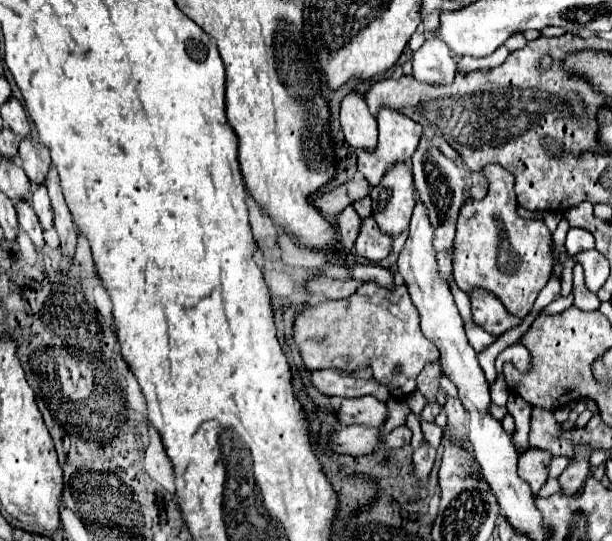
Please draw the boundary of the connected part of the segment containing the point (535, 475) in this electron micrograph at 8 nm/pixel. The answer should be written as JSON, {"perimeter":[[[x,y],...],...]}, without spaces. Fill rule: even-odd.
{"perimeter":[[[530,449],[518,461],[518,475],[530,485],[534,495],[538,495],[540,487],[546,481],[546,465],[550,459],[552,459],[550,453],[540,449]]]}

